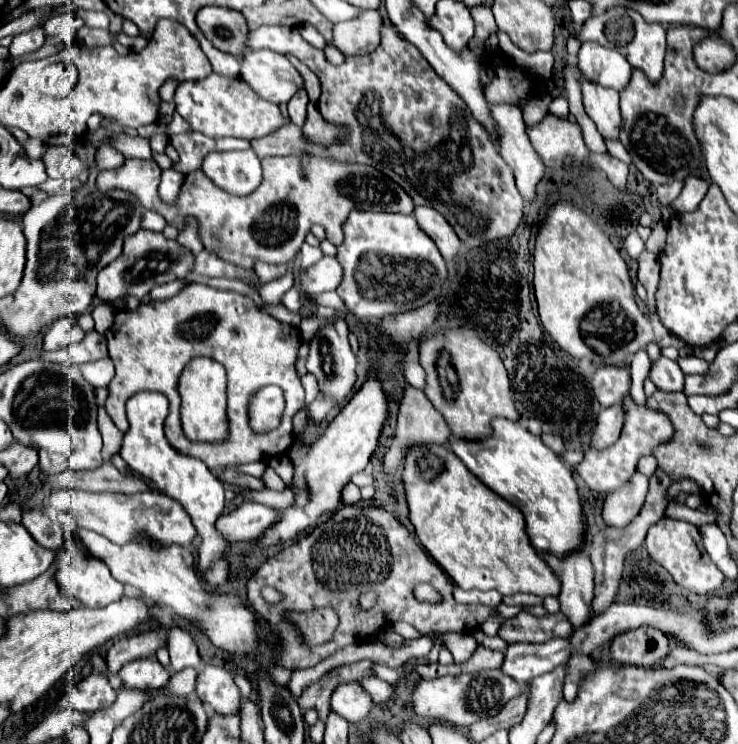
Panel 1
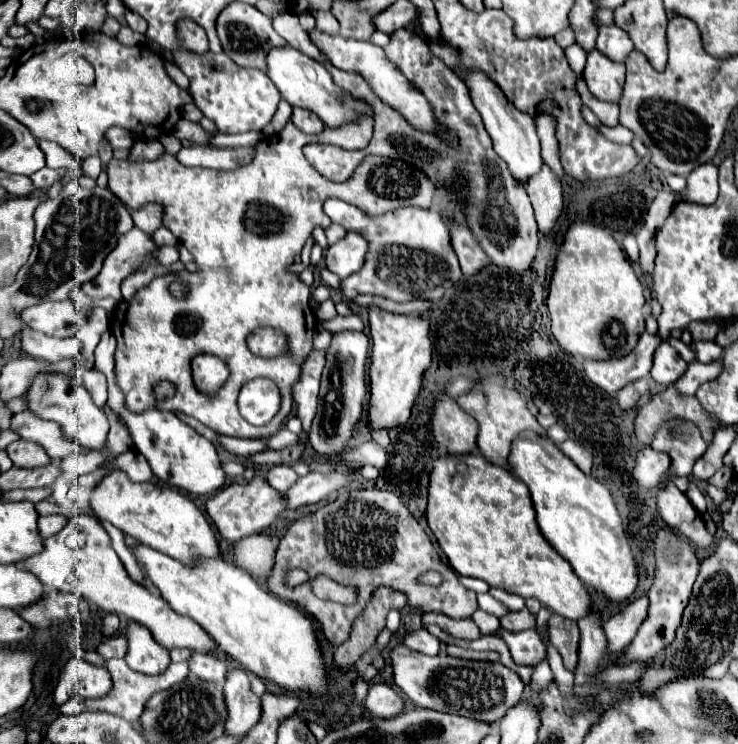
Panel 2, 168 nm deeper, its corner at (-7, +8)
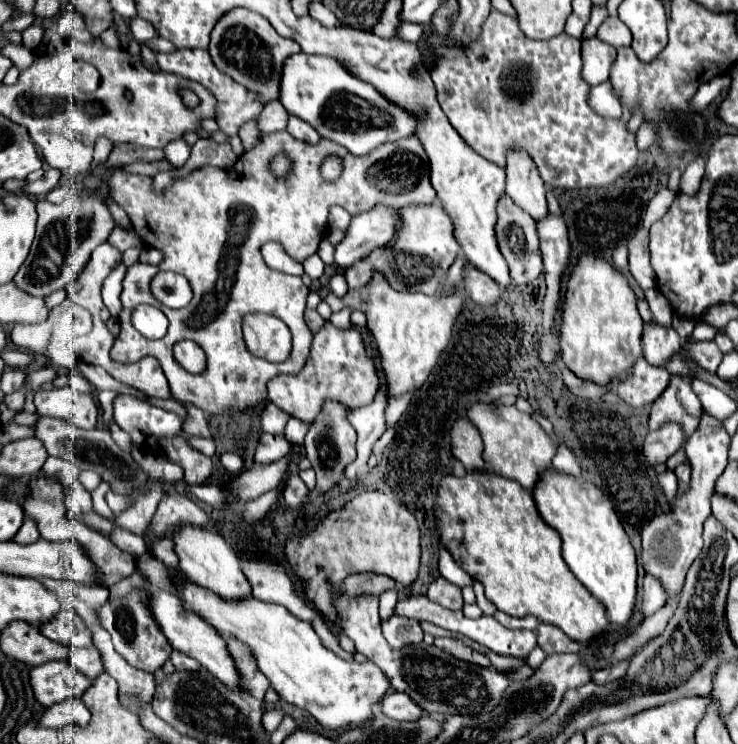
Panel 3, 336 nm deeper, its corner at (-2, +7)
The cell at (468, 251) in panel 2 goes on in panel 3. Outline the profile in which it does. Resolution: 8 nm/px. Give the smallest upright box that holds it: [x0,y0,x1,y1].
[465,265,501,307]

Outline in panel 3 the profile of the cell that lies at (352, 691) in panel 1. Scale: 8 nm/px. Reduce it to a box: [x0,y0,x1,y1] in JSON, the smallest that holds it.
[381,691,423,721]

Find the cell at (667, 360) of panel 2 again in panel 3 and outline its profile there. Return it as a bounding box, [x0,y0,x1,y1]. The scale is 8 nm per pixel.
[643,319,681,367]

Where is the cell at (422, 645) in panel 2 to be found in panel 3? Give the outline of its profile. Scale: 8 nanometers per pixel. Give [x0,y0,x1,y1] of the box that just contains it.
[383,615,423,649]

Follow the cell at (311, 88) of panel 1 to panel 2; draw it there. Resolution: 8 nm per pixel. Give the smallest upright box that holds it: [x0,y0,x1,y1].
[274,12,320,60]

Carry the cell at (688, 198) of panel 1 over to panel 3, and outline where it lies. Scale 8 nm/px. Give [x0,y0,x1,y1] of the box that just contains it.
[681,157,705,193]

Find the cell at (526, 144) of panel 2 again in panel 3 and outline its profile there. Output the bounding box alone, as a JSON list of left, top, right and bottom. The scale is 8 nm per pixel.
[507,151,547,221]

